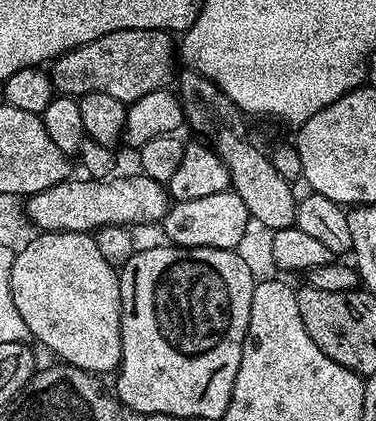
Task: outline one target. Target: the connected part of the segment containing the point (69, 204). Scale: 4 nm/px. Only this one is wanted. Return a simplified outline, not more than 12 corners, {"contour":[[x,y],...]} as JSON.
{"contour":[[69,180],[31,195],[40,232],[159,223],[165,184]]}

